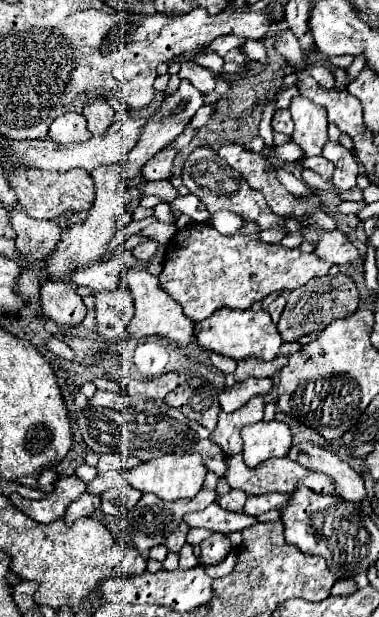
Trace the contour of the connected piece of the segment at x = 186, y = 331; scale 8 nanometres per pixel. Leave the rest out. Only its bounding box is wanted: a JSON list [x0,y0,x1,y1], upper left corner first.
[122,267,196,345]

